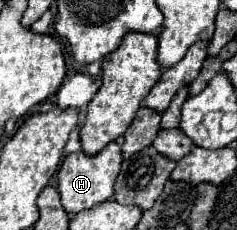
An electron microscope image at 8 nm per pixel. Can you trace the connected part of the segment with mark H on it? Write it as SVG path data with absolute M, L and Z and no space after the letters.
M110 142L104 150L100 150L94 156L82 150L68 154L58 172L58 190L60 190L60 200L64 210L68 210L68 214L78 214L104 200L110 200L114 194L114 184L116 184L120 166L122 166L122 148L118 142Z

